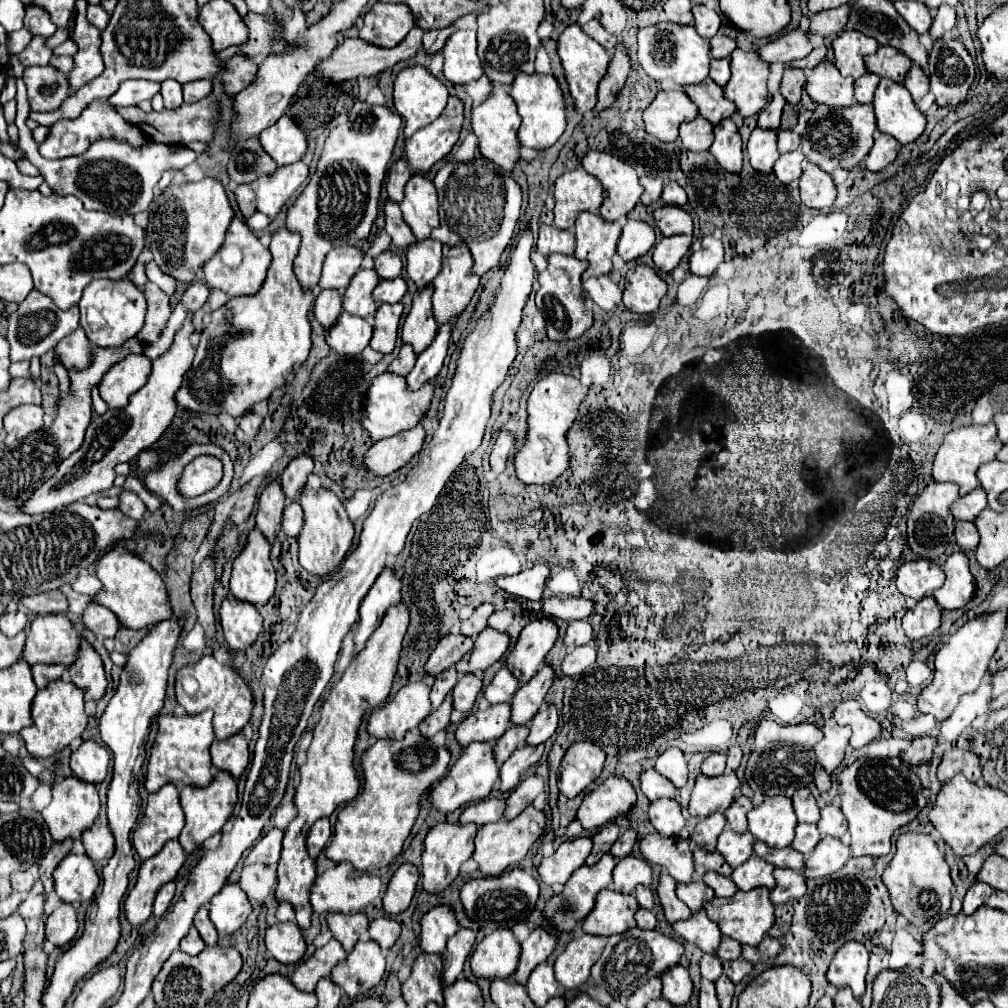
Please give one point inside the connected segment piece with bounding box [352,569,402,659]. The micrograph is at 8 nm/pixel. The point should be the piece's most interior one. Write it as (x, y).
(386, 593)

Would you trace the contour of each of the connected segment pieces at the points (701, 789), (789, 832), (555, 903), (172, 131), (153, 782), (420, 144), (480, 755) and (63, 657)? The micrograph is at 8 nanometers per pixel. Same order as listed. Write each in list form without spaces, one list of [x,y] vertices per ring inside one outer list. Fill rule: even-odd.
[[[726,771],[718,777],[698,775],[692,789],[688,813],[694,817],[706,817],[710,813],[724,813],[734,797],[740,793],[740,781],[734,771]]]
[[[766,797],[748,813],[748,831],[768,847],[788,847],[798,821],[788,797]]]
[[[606,853],[596,865],[592,865],[592,867],[582,865],[580,869],[576,869],[576,873],[572,873],[572,877],[568,879],[568,883],[564,885],[564,891],[558,893],[558,895],[552,895],[552,897],[546,901],[544,909],[542,909],[544,919],[550,923],[548,931],[552,931],[552,933],[554,933],[554,931],[556,931],[556,933],[558,933],[558,931],[570,933],[576,923],[584,921],[584,919],[588,917],[588,913],[594,909],[594,901],[596,901],[598,891],[606,889],[606,887],[612,883],[612,869],[614,869],[614,865],[616,865],[616,859],[614,859],[610,853]]]
[[[206,97],[206,99],[200,99],[192,105],[184,103],[180,105],[178,109],[170,111],[170,109],[164,109],[160,113],[156,111],[142,111],[140,107],[124,107],[124,109],[118,109],[118,113],[132,121],[134,125],[138,125],[138,129],[142,133],[146,133],[152,141],[156,143],[170,143],[170,145],[184,145],[184,143],[190,143],[190,141],[210,141],[212,139],[212,131],[214,131],[214,123],[218,119],[218,103],[212,99],[212,97]]]
[[[204,711],[198,715],[184,715],[184,717],[158,715],[158,735],[152,745],[152,753],[150,753],[150,761],[148,761],[146,789],[150,793],[154,793],[170,781],[178,787],[210,785],[210,781],[212,781],[212,763],[210,763],[212,741],[214,741],[212,711]]]
[[[450,97],[444,113],[404,143],[404,159],[408,167],[414,173],[426,175],[432,165],[444,159],[458,141],[462,119],[462,101],[458,97]]]
[[[472,743],[468,749],[464,749],[462,757],[450,767],[448,775],[430,787],[430,791],[428,791],[430,801],[438,811],[452,813],[460,807],[486,799],[490,795],[496,779],[498,779],[498,765],[492,757],[492,743]]]
[[[38,615],[28,629],[24,661],[28,665],[58,663],[70,667],[78,657],[82,631],[66,615]]]

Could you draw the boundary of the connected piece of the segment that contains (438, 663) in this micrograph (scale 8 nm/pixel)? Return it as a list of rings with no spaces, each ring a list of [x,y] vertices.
[[[446,635],[444,639],[438,641],[436,649],[432,651],[430,659],[426,661],[424,669],[428,675],[440,675],[444,669],[448,669],[450,665],[456,665],[470,649],[472,649],[474,641],[464,637],[464,635]]]

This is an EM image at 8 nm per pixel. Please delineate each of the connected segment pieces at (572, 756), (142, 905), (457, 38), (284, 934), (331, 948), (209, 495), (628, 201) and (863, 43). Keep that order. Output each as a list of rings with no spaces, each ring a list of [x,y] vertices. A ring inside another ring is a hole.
[[[590,741],[574,743],[566,751],[560,763],[560,781],[558,781],[560,795],[568,799],[574,799],[576,795],[580,795],[592,781],[598,779],[604,759],[606,759],[606,753],[598,745]]]
[[[172,839],[168,841],[168,845],[164,845],[160,853],[156,853],[154,857],[142,863],[140,877],[124,903],[126,917],[134,927],[140,927],[152,915],[152,903],[156,897],[156,891],[164,883],[174,881],[184,859],[186,859],[186,853],[180,841]]]
[[[456,31],[448,37],[444,49],[444,77],[464,85],[482,77],[482,65],[476,55],[476,31]]]
[[[276,923],[266,931],[268,953],[286,965],[296,965],[306,953],[306,941],[296,923]]]
[[[332,939],[328,945],[316,949],[316,953],[310,959],[302,961],[290,979],[296,985],[296,989],[310,993],[310,991],[314,991],[316,983],[322,977],[330,977],[330,971],[340,961],[344,961],[344,957],[346,957],[346,951],[342,949],[342,945],[336,939]]]
[[[190,445],[182,455],[172,457],[164,467],[147,475],[144,477],[144,485],[150,491],[154,491],[158,497],[162,497],[166,503],[170,503],[176,511],[188,511],[188,509],[196,509],[196,507],[218,501],[228,491],[234,471],[232,471],[232,461],[224,449],[220,449],[216,445]],[[200,455],[212,455],[216,459],[220,459],[224,465],[226,477],[222,477],[222,481],[216,489],[210,489],[210,491],[202,493],[200,497],[182,497],[182,493],[178,491],[178,479],[180,479],[184,467]]]
[[[588,151],[582,159],[582,167],[596,175],[604,187],[600,215],[608,221],[622,221],[642,195],[636,171],[626,161],[604,151]]]
[[[842,31],[834,41],[834,63],[844,77],[862,77],[866,73],[864,55],[876,53],[878,43],[860,31]]]

